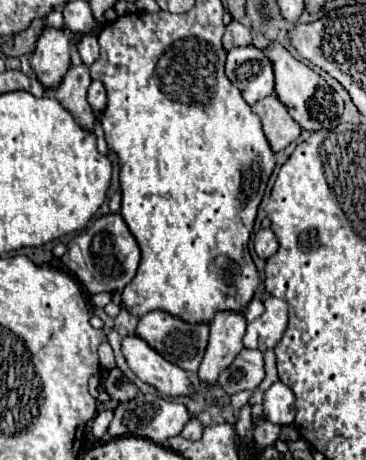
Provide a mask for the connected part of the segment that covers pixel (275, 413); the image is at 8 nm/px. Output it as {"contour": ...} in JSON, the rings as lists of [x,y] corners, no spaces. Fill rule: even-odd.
{"contour":[[[275,382],[263,398],[263,412],[273,424],[291,424],[295,420],[295,394],[283,382]]]}

